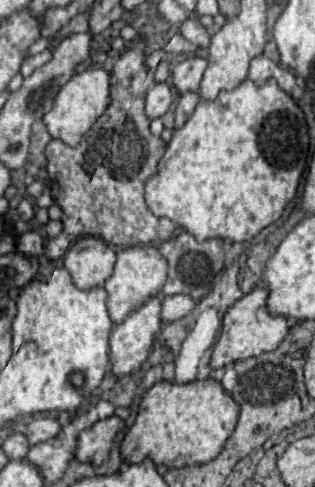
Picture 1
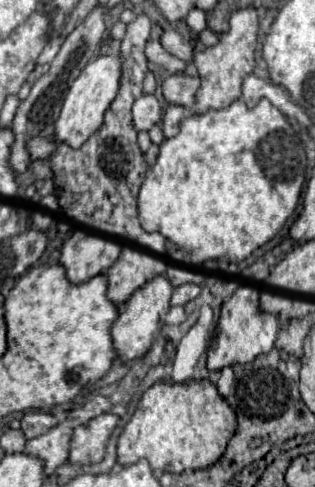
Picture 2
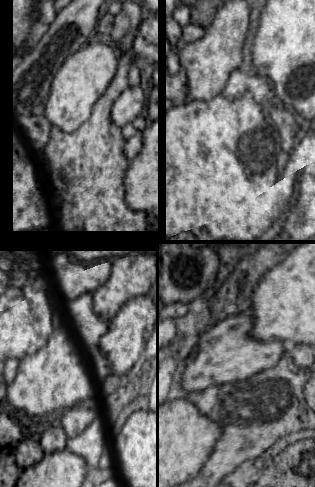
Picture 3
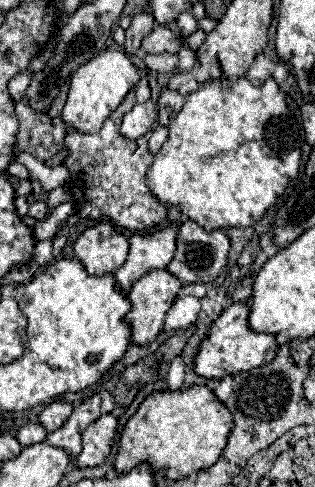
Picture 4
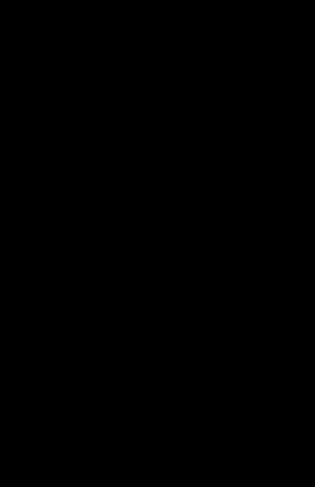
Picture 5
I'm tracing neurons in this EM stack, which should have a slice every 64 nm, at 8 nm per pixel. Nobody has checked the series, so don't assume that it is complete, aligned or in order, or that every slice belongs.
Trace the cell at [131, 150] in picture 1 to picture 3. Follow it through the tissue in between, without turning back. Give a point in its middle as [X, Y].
[87, 168]

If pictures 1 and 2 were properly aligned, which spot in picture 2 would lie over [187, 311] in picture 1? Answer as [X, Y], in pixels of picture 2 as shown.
[189, 302]

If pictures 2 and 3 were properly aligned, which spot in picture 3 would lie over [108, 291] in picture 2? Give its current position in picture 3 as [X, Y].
[93, 313]

